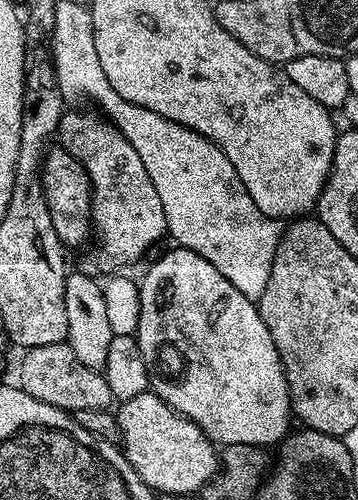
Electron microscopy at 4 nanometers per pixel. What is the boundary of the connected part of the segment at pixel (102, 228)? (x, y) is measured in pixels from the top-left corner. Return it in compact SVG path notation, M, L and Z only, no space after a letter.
M65 110L58 143L84 166L92 182L92 229L96 248L88 259L91 270L116 273L127 268L124 267L127 263L142 258L160 238L165 238L168 222L158 189L154 189L154 181L150 181L150 173L146 173L146 165L142 165L142 157L138 157L134 145L130 145L107 118L96 115Z

